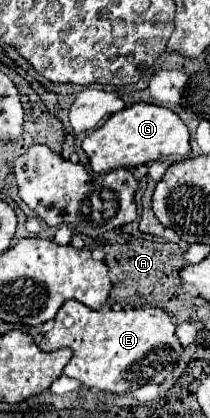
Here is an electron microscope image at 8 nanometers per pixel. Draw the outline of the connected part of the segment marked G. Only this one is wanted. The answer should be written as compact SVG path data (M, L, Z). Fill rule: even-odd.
M134 103L114 115L110 115L102 127L92 131L84 141L82 149L90 159L94 173L104 175L120 167L136 167L148 161L164 157L184 157L190 153L190 133L184 121L170 109L150 103Z

